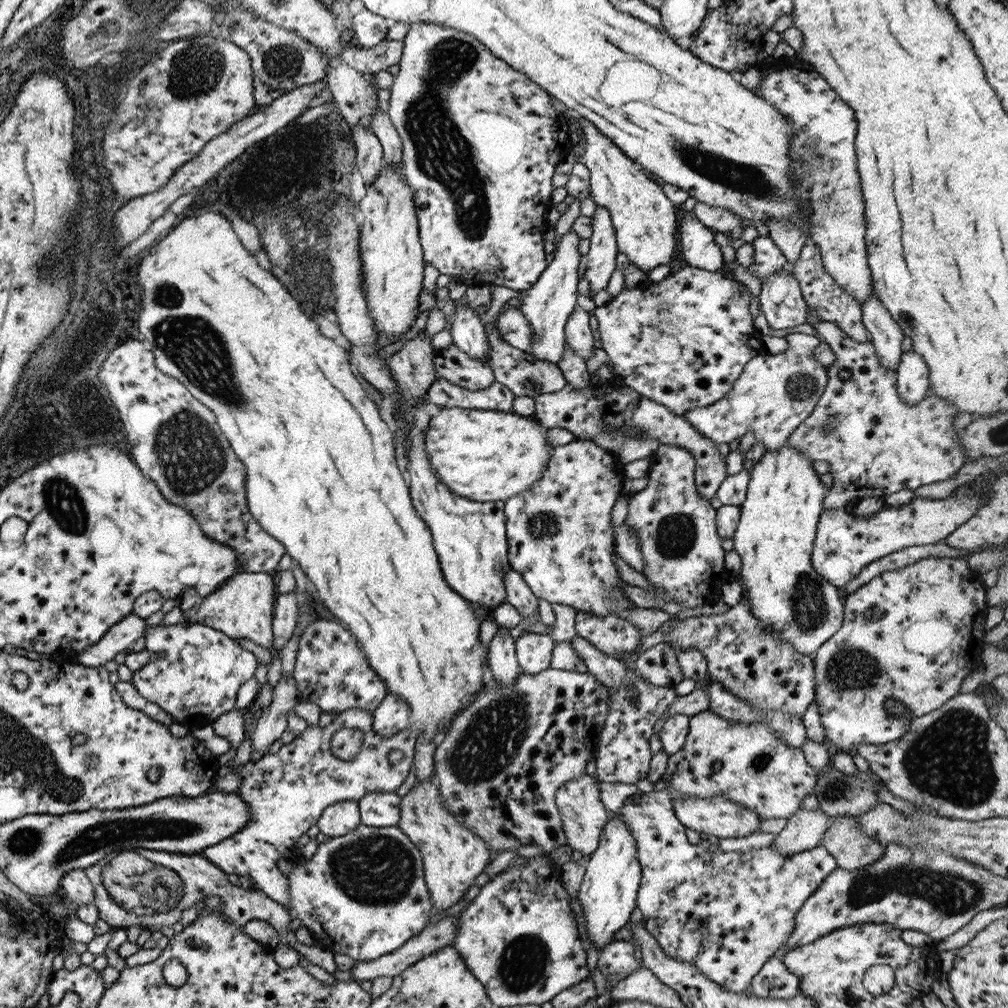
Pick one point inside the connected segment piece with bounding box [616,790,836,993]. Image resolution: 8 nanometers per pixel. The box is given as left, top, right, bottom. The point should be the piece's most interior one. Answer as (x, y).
(726, 913)

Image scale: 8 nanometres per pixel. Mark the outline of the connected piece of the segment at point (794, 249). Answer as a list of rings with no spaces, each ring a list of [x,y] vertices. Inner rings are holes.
[[[767,219],[768,237],[786,258],[787,265],[797,262],[799,253],[809,241],[807,232],[800,231],[795,225],[783,219]]]

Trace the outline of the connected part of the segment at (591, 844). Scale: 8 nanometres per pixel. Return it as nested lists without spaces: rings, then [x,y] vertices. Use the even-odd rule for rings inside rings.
[[[581,773],[577,775],[577,778],[558,786],[554,794],[554,803],[559,818],[561,818],[561,827],[566,842],[574,851],[575,856],[590,855],[597,848],[603,827],[605,827],[610,815],[610,812],[600,801],[598,784],[594,781],[594,778],[587,773]]]

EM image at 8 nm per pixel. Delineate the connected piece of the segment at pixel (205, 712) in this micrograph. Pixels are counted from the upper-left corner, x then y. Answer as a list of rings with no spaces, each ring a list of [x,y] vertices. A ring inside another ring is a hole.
[[[190,621],[188,624],[151,625],[141,638],[144,649],[149,652],[147,662],[132,673],[131,685],[145,700],[156,704],[167,721],[183,724],[186,728],[211,726],[212,722],[224,715],[235,704],[239,687],[254,676],[258,660],[249,650],[241,648],[237,640],[216,631],[207,625]]]

